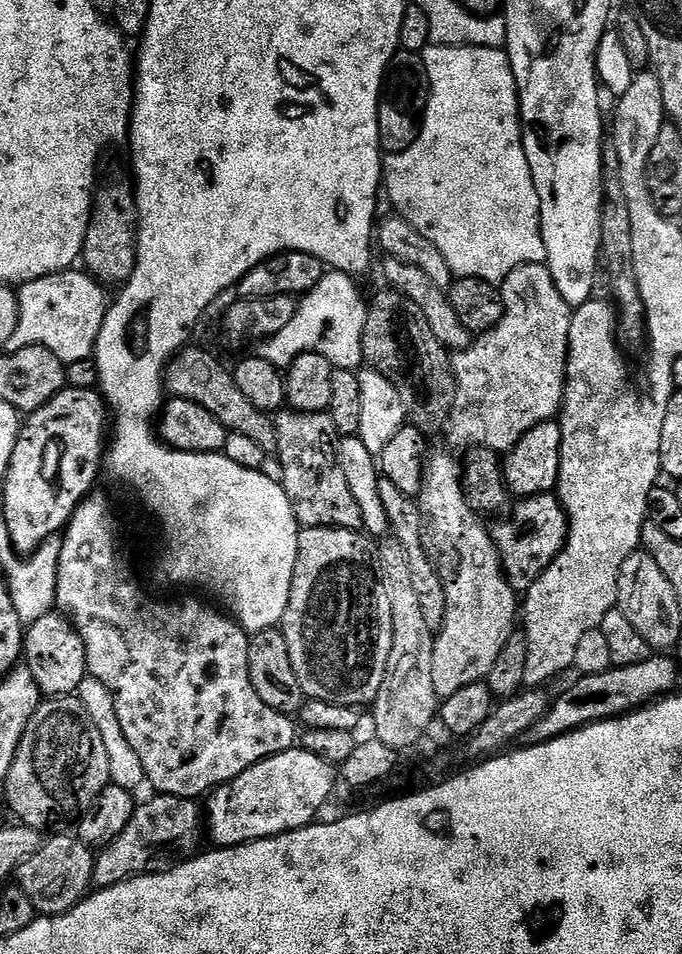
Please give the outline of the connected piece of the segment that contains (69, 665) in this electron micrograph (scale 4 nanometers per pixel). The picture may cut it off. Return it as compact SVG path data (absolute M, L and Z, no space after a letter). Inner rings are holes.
M56 610L43 613L27 625L22 660L30 674L34 674L34 682L38 682L38 690L44 698L73 695L88 675L86 646L71 620Z

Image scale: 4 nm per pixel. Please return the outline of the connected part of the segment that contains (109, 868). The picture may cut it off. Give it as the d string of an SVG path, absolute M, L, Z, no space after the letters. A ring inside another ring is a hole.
M152 794L148 801L137 803L126 830L114 838L106 847L99 849L94 860L92 882L97 889L109 888L123 880L131 880L149 871L148 863L156 856L159 848L168 848L184 840L202 824L202 808L195 799L187 796L161 796Z

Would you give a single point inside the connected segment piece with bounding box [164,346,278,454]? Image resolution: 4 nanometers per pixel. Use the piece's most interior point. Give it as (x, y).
(194, 375)

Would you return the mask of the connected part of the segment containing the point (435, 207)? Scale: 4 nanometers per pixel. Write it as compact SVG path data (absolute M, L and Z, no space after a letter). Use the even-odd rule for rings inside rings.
M432 44L423 53L424 65L428 71L430 91L428 105L420 126L420 133L405 152L393 152L384 162L383 187L386 189L386 200L393 204L395 215L401 216L418 234L430 238L434 246L438 246L438 254L446 258L446 266L450 266L453 277L478 278L491 284L499 285L518 266L527 264L543 264L547 261L546 242L540 237L540 199L534 186L534 178L530 174L530 162L526 162L524 149L524 129L520 126L520 99L518 86L514 78L514 70L510 66L507 51L498 48L443 48L441 44Z

